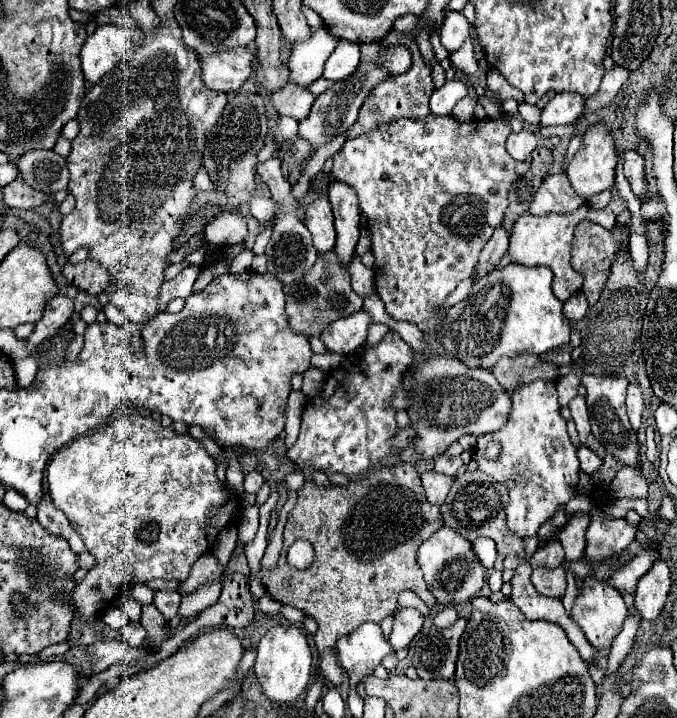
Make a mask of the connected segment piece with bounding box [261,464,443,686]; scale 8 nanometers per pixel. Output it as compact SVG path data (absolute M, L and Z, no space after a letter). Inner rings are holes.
M395 464L395 466L389 466L389 468L385 466L385 468L381 468L381 470L373 472L373 474L369 474L369 476L363 478L363 480L351 482L349 486L329 486L329 488L321 488L321 486L317 486L315 482L309 480L309 482L305 482L305 486L297 492L297 504L295 504L295 508L289 512L289 520L287 520L287 524L285 524L285 534L283 534L285 542L283 542L283 550L281 550L281 558L279 558L279 562L277 562L277 568L273 568L273 570L263 570L263 568L261 568L261 572L263 572L263 586L265 586L265 590L267 590L275 600L279 600L281 604L291 604L291 606L295 606L295 608L301 608L301 610L305 610L307 616L313 616L313 618L317 620L319 632L315 634L315 644L317 644L319 658L321 658L319 666L321 666L321 674L323 674L329 682L333 682L335 686L339 686L341 680L343 680L341 666L337 666L337 664L333 666L333 662L331 662L331 658L335 656L335 644L337 644L337 640L339 640L341 636L345 636L345 634L357 630L363 622L381 622L385 616L391 616L391 614L395 612L399 592L411 590L411 592L415 592L429 608L435 608L435 606L437 606L433 594L429 592L429 588L427 588L427 584L425 584L425 580L423 580L421 568L417 566L417 548L423 544L425 538L429 538L431 534L435 534L441 526L443 526L443 520L441 520L439 506L433 506L433 504L427 502L425 492L423 492L423 484L421 484L421 476L419 476L419 472L415 470L413 464ZM299 538L311 542L311 546L313 546L313 550L315 550L315 558L313 558L311 566L309 566L307 570L303 570L303 572L301 572L301 570L295 570L295 568L289 566L289 562L287 562L287 550L289 550L291 542L295 542L295 540L299 540Z

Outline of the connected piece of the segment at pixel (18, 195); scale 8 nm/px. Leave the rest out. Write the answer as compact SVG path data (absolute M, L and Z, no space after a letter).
M15 180L7 188L3 188L3 196L7 206L15 210L33 210L51 200L51 196L45 196L43 192L37 192L35 188L29 188L23 180Z

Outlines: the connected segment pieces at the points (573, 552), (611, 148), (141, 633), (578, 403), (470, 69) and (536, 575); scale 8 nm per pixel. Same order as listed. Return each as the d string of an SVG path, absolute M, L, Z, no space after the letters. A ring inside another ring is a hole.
M575 512L567 524L559 530L559 540L565 550L567 560L579 560L585 552L585 530L589 526L589 516L585 512Z
M597 122L593 126L589 126L583 134L583 144L577 150L575 158L571 160L569 168L567 168L567 178L571 180L573 190L583 198L589 200L593 194L603 192L607 188L613 186L615 182L615 166L617 166L617 148L615 148L615 140L611 136L611 132L607 130L607 126L603 122Z
M129 622L125 628L123 628L123 636L125 636L125 642L129 644L129 646L133 646L133 648L139 648L141 644L143 644L143 640L145 640L145 636L147 636L147 632L145 632L145 628L137 622Z
M575 396L569 402L569 410L573 416L573 422L577 424L577 432L579 432L579 440L581 444L589 446L593 452L597 452L599 456L605 456L605 450L601 446L601 442L591 434L591 426L589 426L589 414L587 414L587 406L585 406L585 398L583 396Z
M467 40L465 46L461 46L457 52L449 54L449 60L455 68L459 68L461 72L465 74L473 74L477 72L477 58L475 58L475 52L473 52L473 42Z
M535 568L531 574L531 582L537 592L543 596L551 598L563 598L567 580L565 580L565 570L563 568Z

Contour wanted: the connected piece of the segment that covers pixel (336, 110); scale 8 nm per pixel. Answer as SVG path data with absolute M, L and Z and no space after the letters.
M361 62L359 68L351 76L347 76L345 80L337 82L333 88L323 92L321 96L317 96L317 100L311 108L311 114L299 122L299 136L303 140L307 140L315 152L319 146L323 146L323 144L331 142L333 138L337 138L339 134L343 134L357 120L357 112L359 112L363 100L367 98L367 94L371 92L371 88L377 82L385 80L387 76L389 76L387 70L383 70L375 64L369 64L369 62Z

